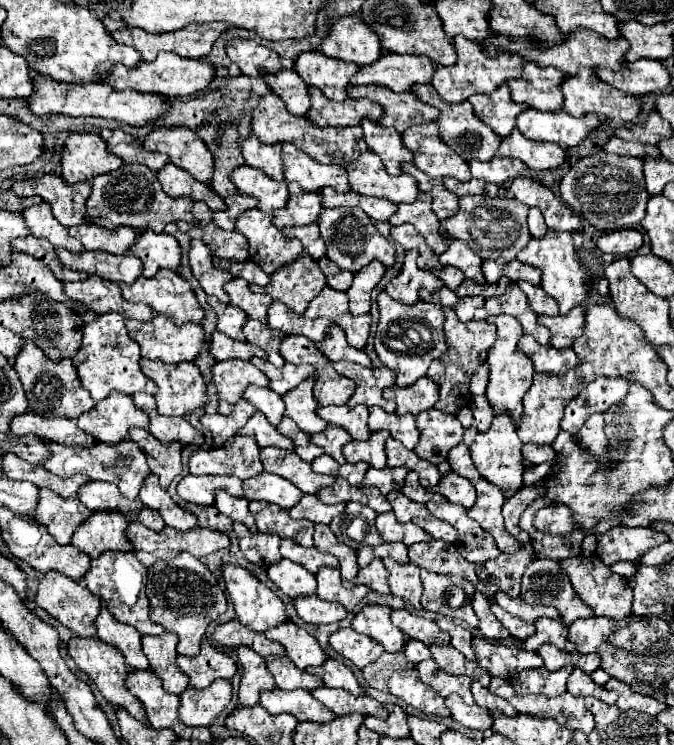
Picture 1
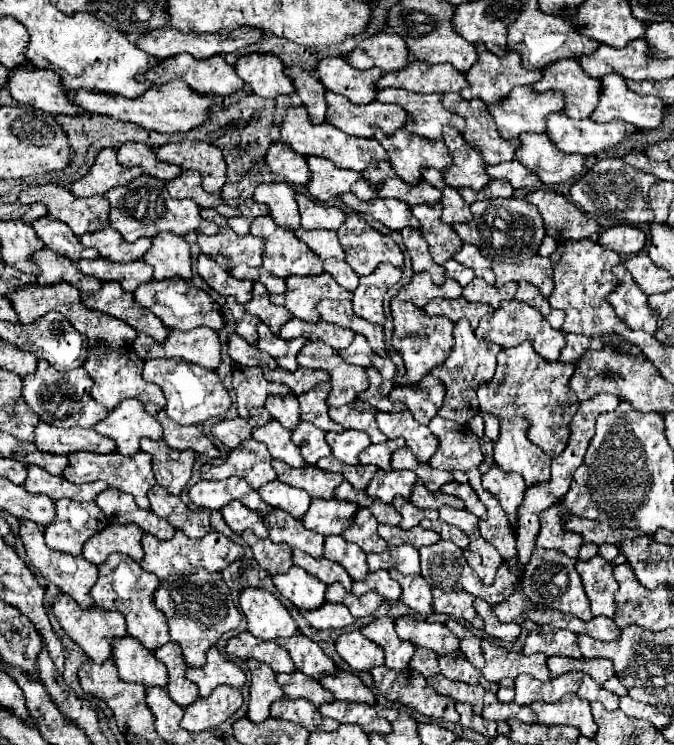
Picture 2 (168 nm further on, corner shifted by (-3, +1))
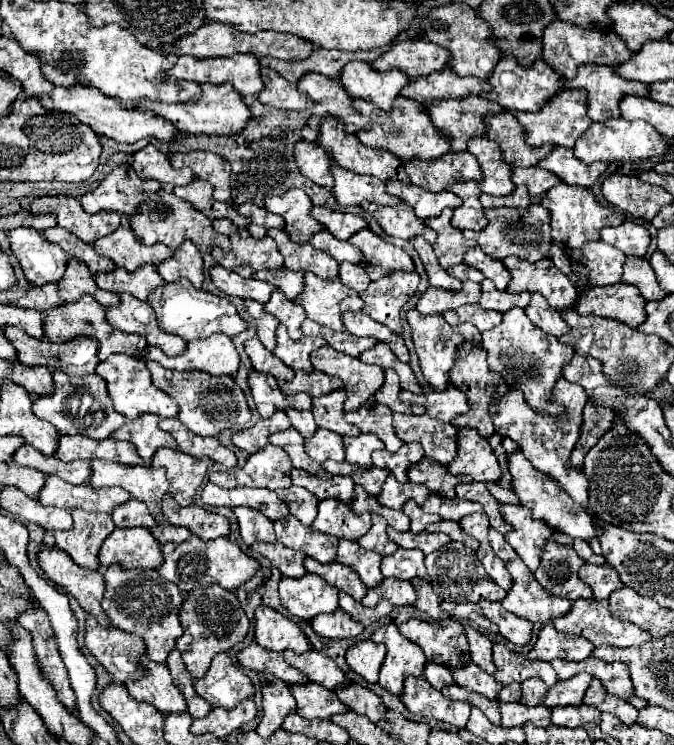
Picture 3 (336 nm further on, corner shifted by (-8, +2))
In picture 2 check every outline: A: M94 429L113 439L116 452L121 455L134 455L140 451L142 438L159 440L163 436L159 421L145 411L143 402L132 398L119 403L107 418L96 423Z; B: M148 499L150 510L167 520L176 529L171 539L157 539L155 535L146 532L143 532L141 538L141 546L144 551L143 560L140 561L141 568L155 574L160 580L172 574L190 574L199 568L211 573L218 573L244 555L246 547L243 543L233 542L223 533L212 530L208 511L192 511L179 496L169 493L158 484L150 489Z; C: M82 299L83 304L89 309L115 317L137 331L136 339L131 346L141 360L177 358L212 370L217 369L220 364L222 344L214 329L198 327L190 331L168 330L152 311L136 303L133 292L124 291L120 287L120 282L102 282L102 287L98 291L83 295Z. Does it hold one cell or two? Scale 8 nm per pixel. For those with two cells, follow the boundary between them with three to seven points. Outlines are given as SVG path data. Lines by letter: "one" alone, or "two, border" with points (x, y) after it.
A: one
B: two, border (176, 530), (182, 530), (191, 538), (199, 538), (211, 530)
C: two, border (168, 330), (166, 336), (160, 342), (143, 331), (137, 332)

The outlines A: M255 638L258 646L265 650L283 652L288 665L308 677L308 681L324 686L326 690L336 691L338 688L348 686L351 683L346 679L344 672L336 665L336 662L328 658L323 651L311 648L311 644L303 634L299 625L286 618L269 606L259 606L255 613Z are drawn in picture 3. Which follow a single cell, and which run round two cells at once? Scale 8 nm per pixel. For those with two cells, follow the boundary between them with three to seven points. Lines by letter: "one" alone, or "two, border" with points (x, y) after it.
A: two, border (311, 648), (303, 653), (297, 653), (292, 649), (286, 649), (283, 652)

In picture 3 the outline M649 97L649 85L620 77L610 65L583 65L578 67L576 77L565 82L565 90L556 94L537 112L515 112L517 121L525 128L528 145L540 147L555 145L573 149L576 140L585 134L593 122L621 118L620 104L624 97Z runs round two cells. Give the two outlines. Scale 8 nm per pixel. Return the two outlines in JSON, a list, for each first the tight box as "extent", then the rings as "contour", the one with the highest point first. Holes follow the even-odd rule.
[{"extent":[565,65,649,122],"contour":[[[583,65],[578,67],[576,77],[565,82],[565,89],[579,88],[588,94],[588,115],[593,122],[621,118],[620,104],[624,97],[649,97],[649,85],[620,77],[610,65]]]},{"extent":[515,89,593,149],"contour":[[[565,89],[556,94],[537,112],[515,112],[517,121],[525,128],[525,141],[528,145],[540,147],[542,145],[555,145],[573,149],[576,140],[585,134],[593,121],[588,115],[588,94],[584,90]]]}]

